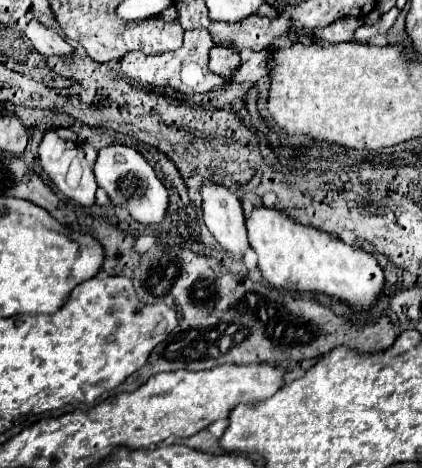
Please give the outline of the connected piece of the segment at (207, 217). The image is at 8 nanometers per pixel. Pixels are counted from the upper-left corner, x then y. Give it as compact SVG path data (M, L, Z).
M204 184L202 210L204 222L218 240L218 244L232 252L236 258L244 256L250 244L240 200L224 186Z

